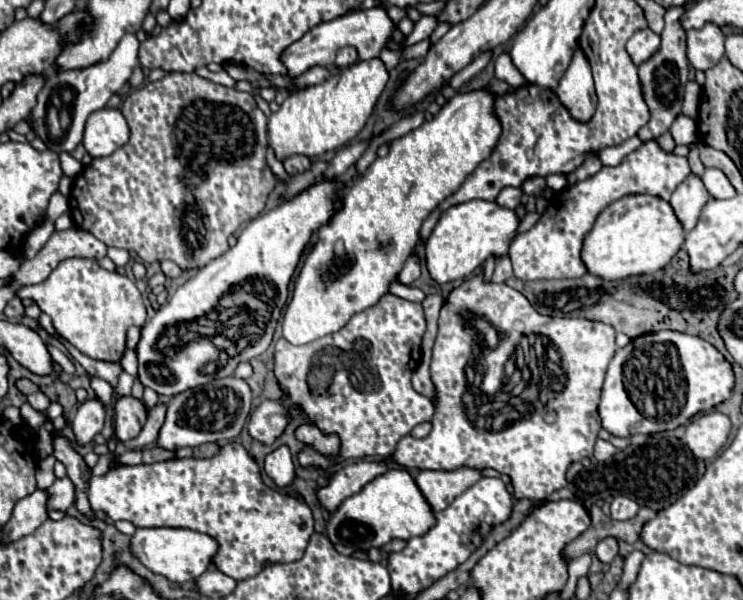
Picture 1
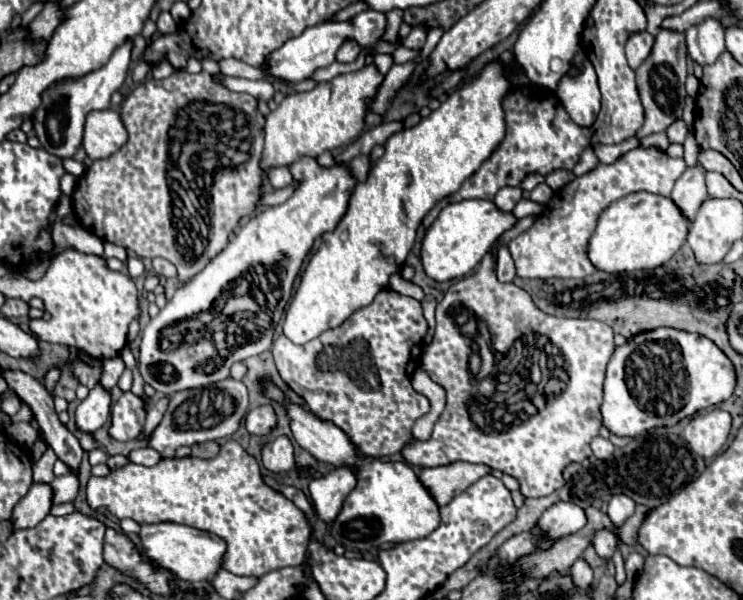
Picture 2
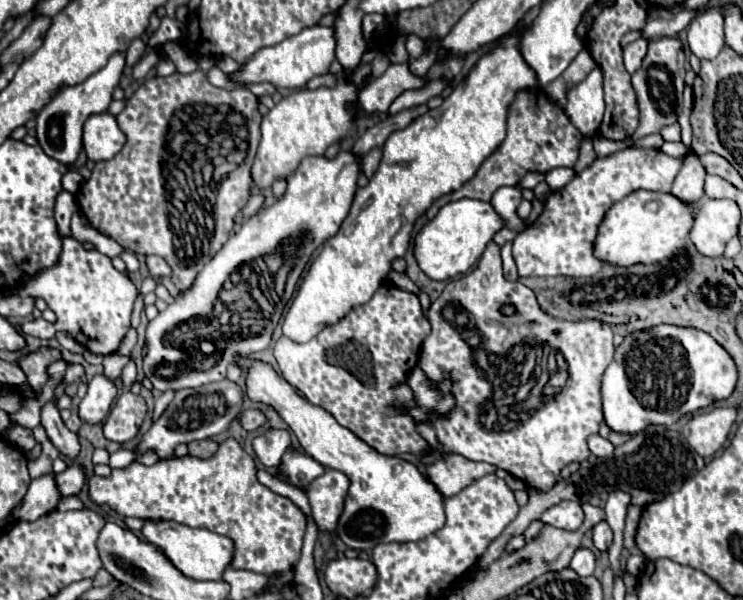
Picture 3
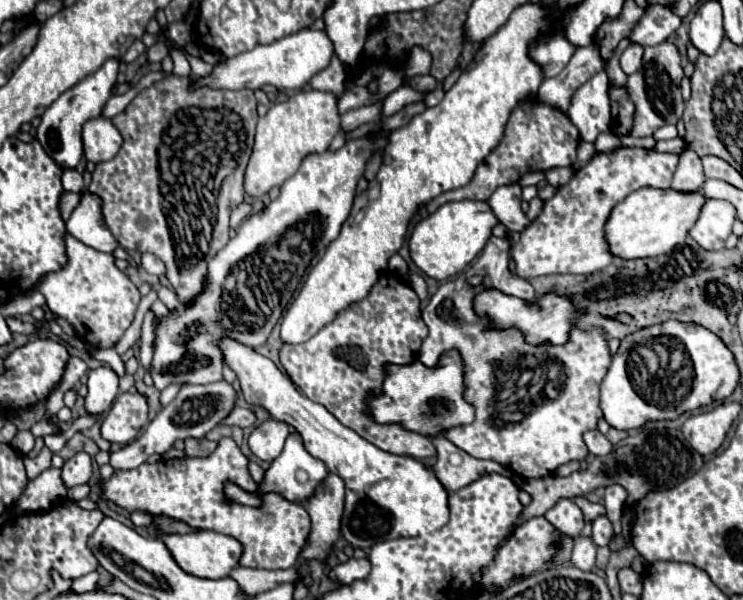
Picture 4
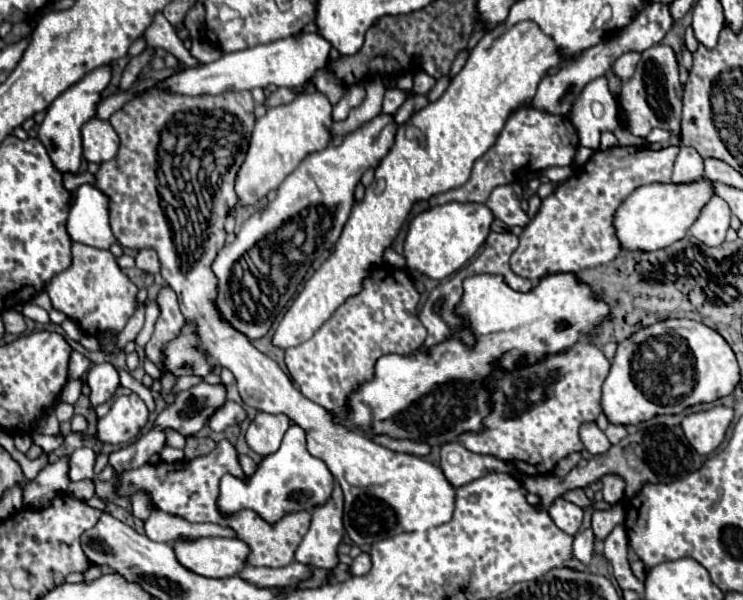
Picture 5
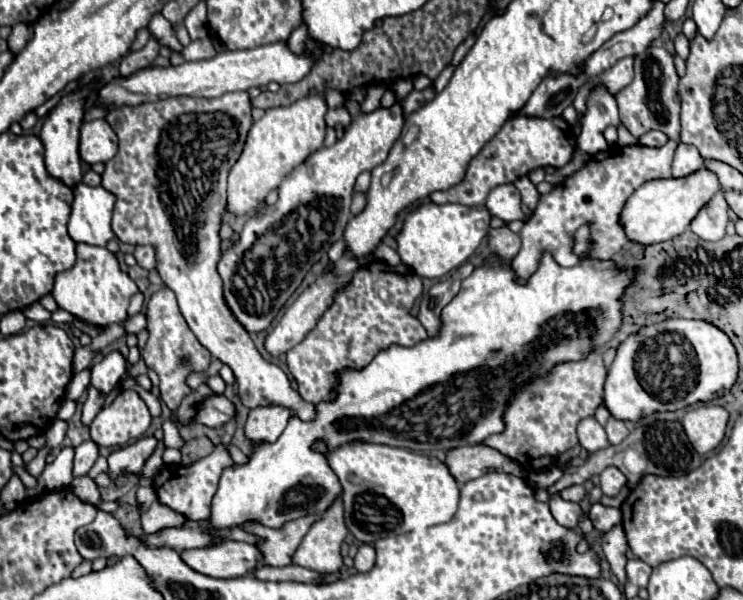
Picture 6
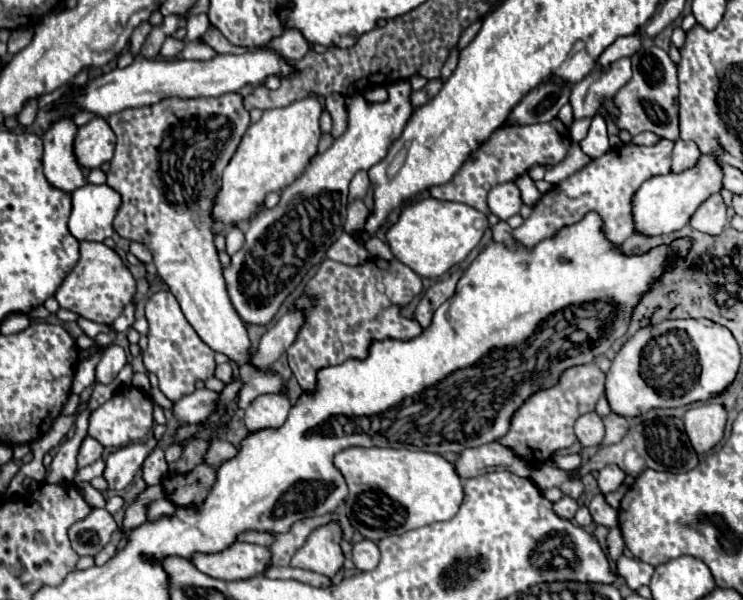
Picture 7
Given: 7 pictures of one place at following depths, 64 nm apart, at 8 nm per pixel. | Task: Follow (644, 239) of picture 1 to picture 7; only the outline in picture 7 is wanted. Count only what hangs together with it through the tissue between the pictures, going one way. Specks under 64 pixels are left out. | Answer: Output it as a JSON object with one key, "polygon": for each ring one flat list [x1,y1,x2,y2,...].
{"polygon":[[702,154,696,166,680,172,680,174,664,174,664,176,652,176,648,178,634,196,634,224,640,234,656,236,656,234,668,234,674,230,680,230,688,224,690,216,696,212,696,208,714,192,720,192,722,188,722,166,720,160,712,154]]}

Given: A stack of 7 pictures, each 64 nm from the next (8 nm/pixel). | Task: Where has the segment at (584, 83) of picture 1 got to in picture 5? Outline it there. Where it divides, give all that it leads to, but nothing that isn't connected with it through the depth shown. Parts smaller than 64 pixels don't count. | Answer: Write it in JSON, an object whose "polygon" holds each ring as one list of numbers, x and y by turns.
{"polygon":[[606,76,592,80,572,106,572,124,578,132,580,146,598,150,602,128,620,126,618,102,608,90]]}

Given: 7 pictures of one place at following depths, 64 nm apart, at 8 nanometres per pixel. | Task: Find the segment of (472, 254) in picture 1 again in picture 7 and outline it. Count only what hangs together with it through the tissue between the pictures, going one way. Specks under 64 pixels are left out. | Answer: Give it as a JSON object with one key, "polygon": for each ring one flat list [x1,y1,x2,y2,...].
{"polygon":[[430,196,402,208,398,222,386,230,386,242,392,254,418,276,438,278,454,264,462,262,478,246,486,228,488,218,476,208]]}

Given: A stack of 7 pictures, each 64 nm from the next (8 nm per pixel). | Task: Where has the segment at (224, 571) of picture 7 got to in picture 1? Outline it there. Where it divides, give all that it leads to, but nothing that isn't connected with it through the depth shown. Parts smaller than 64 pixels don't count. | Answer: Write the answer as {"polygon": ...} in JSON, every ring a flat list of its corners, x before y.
{"polygon":[[138,528,132,538,132,552,152,572,162,574,172,582,186,582,196,580,208,570,218,552,218,544,212,536,204,536,202,532,192,532,188,528]]}

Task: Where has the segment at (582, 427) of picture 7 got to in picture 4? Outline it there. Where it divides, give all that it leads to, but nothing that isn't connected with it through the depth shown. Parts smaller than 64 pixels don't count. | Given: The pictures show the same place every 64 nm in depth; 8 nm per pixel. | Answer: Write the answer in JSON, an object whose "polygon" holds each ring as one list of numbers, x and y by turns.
{"polygon":[[588,430,584,432,584,442,588,446,588,452,594,456,606,456,612,450,612,444,600,430]]}

